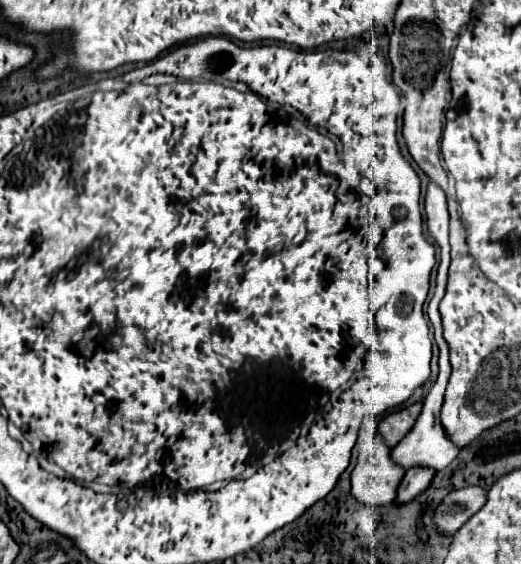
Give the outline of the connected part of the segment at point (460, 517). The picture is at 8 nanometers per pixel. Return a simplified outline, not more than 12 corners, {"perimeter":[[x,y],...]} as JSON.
{"perimeter":[[483,488],[453,490],[435,526],[455,534],[483,504]]}

